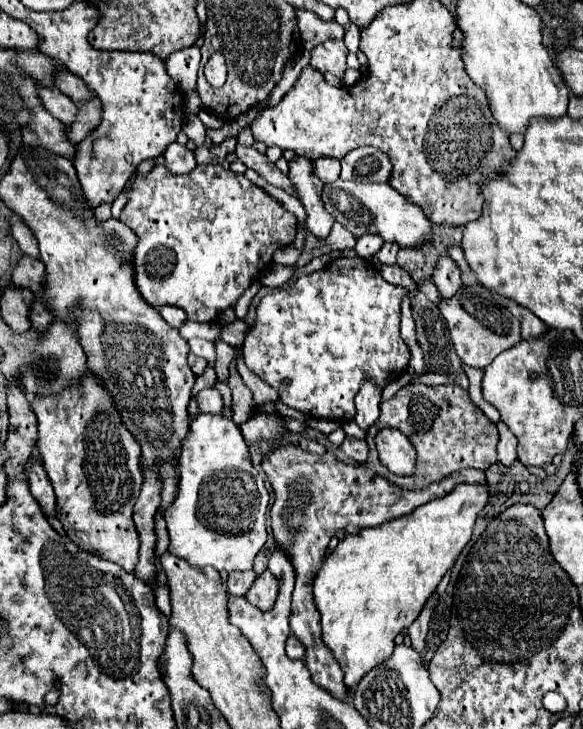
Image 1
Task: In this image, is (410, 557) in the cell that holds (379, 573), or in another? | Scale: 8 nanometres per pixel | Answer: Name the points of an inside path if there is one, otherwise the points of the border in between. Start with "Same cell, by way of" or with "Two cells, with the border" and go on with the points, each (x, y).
Same cell, by way of (395, 568)

